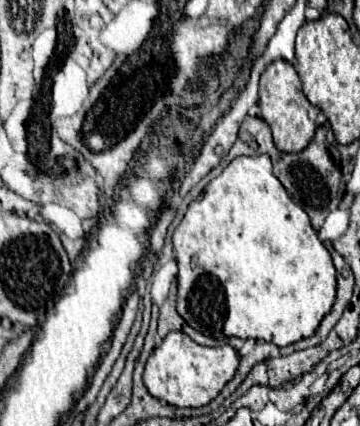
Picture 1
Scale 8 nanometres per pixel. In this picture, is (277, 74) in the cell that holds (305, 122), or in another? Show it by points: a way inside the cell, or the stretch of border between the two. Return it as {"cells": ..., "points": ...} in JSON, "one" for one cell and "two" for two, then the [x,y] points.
{"cells":"one","points":[[294,96]]}

